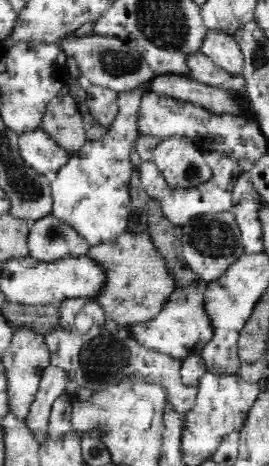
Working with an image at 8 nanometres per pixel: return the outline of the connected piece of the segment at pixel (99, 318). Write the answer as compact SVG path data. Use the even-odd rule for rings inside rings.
M94 298L65 299L57 304L57 307L59 318L56 318L54 332L44 335L52 366L64 369L67 380L74 381L80 387L86 387L93 392L133 378L133 374L149 384L160 384L166 388L166 402L174 405L174 409L180 413L183 431L185 414L195 403L198 391L197 387L186 387L182 383L180 370L183 359L175 359L140 346L132 339L127 327L105 315L105 311Z

